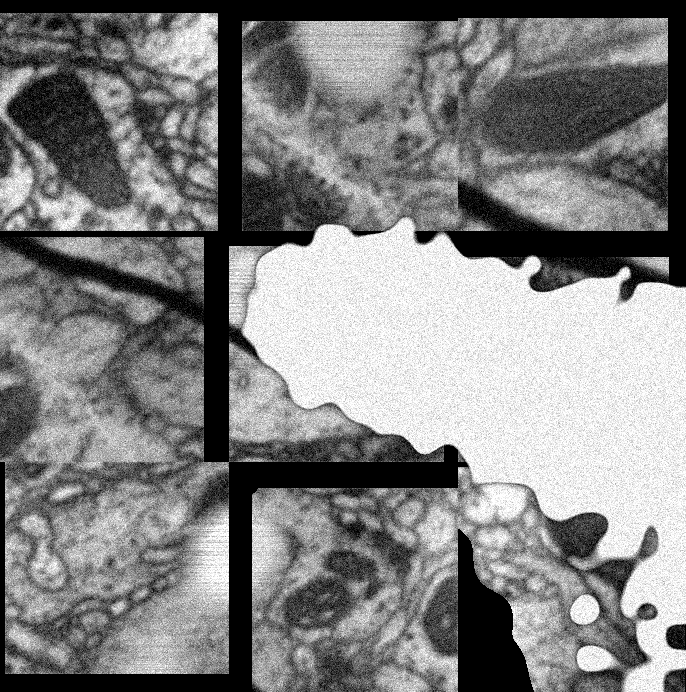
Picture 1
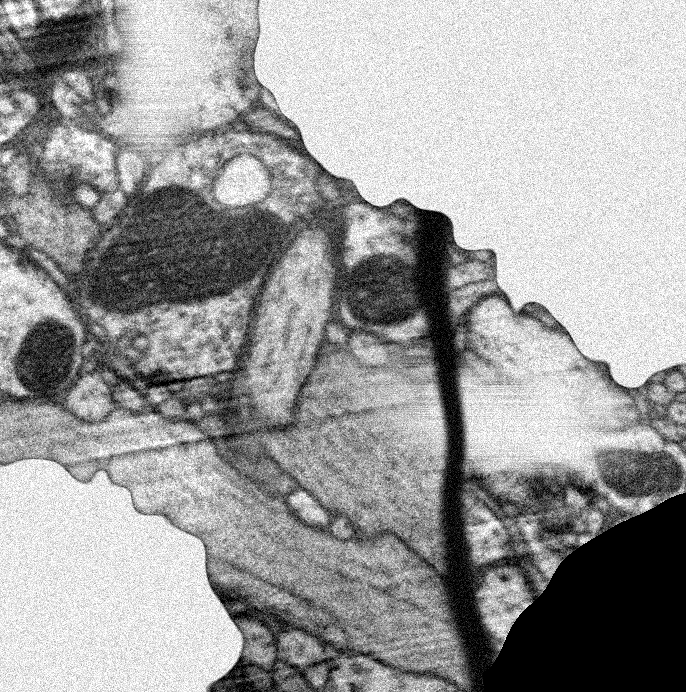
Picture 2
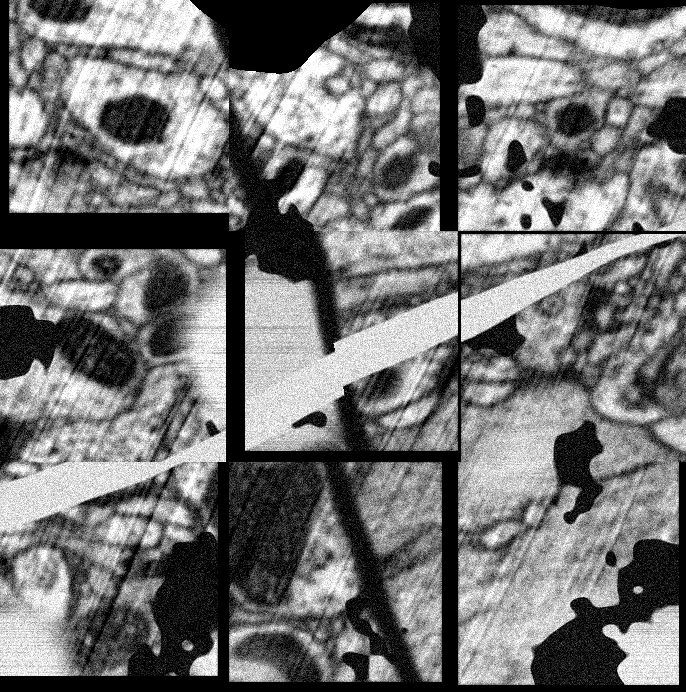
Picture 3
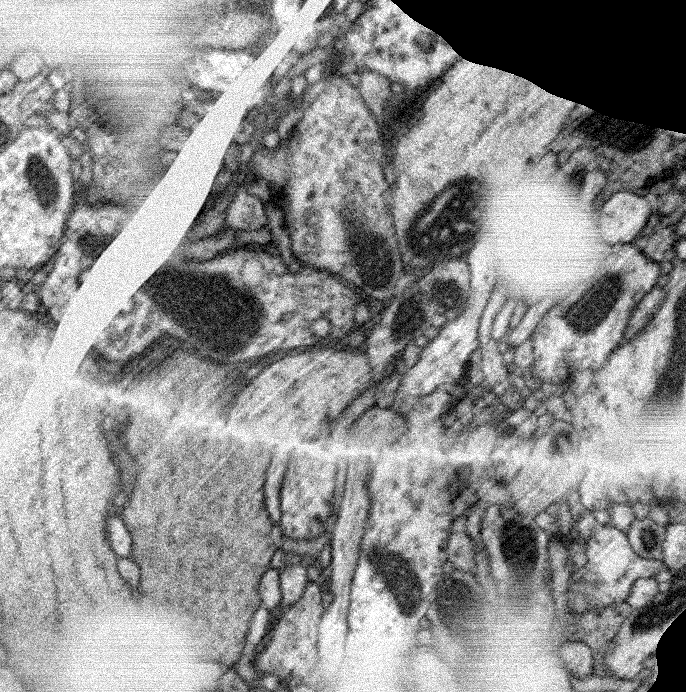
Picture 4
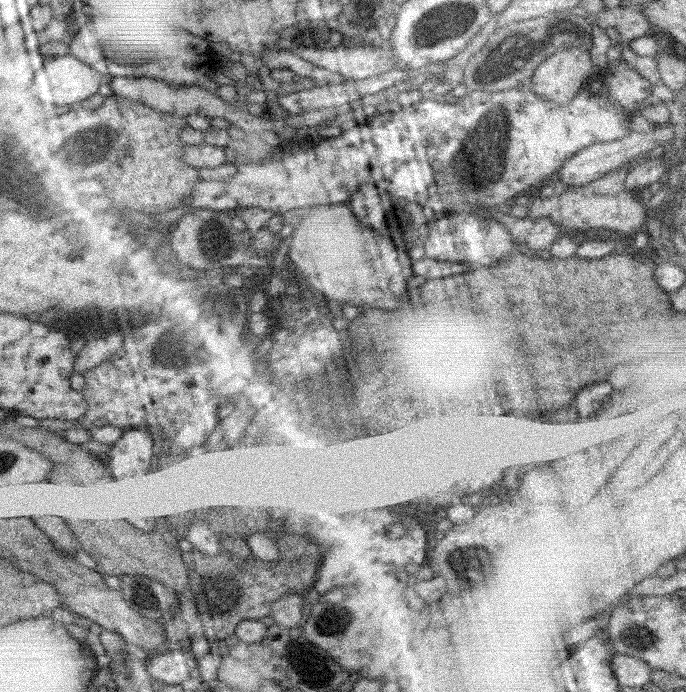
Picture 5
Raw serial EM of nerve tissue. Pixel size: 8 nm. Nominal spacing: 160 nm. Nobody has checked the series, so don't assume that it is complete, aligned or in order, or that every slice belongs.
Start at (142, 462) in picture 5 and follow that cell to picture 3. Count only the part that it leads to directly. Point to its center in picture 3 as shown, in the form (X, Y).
(40, 576)

